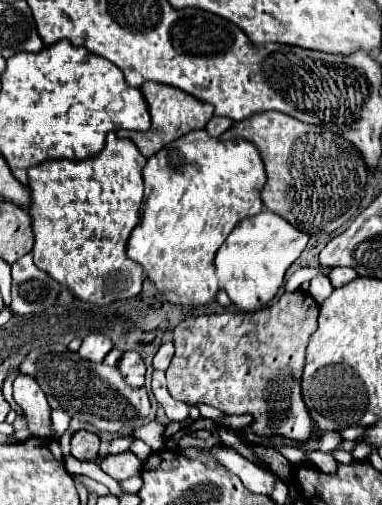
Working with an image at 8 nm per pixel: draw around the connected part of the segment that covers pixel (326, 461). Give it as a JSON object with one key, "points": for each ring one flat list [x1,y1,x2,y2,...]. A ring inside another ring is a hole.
{"points":[[311,451,307,455,307,463,321,469,321,471,325,471,325,473,335,473,335,469,337,469,337,463,335,463,333,455,321,453,321,451]]}

